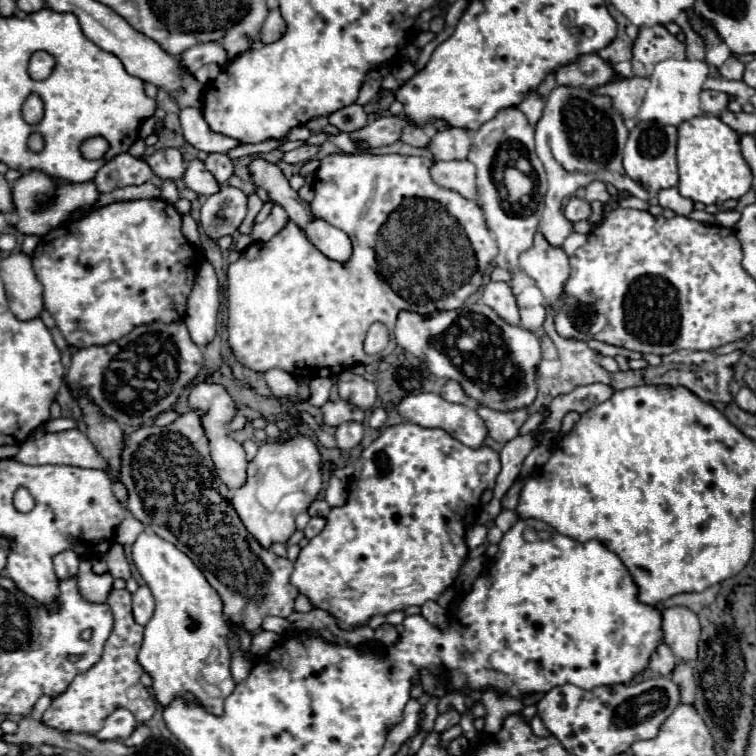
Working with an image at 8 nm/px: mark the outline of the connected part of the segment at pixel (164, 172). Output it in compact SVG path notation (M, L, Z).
M177 148L157 150L153 156L147 156L143 160L163 180L181 180L185 176L185 170L187 170L187 162L183 160L183 156Z

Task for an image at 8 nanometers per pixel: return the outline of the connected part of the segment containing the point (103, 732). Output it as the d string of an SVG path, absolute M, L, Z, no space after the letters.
M115 708L105 720L105 726L97 732L97 738L101 740L123 740L127 738L137 726L135 716L127 708Z

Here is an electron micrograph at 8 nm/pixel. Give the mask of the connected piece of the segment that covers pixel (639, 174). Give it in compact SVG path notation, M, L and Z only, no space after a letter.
M637 122L637 126L629 132L629 140L625 144L625 154L623 154L625 172L635 182L639 182L649 194L657 194L659 190L673 188L679 182L675 148L677 148L677 128L675 126L663 126L655 122Z

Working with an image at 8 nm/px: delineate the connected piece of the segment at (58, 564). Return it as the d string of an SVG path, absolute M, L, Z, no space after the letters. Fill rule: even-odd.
M67 550L67 552L59 552L59 556L53 558L53 564L55 564L55 572L57 572L57 578L63 580L63 578L69 578L77 572L77 566L79 566L79 556L73 552L73 550Z

